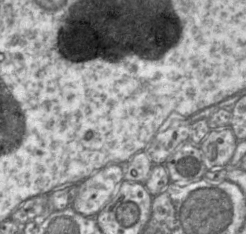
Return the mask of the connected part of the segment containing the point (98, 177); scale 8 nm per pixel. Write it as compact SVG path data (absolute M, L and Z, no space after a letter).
M120 164L105 166L78 184L72 208L86 217L95 217L112 198L123 180Z

